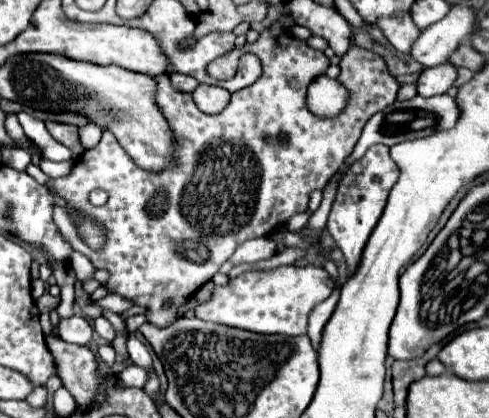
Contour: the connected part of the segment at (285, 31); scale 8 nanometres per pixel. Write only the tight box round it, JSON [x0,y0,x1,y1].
[46,23,398,327]

